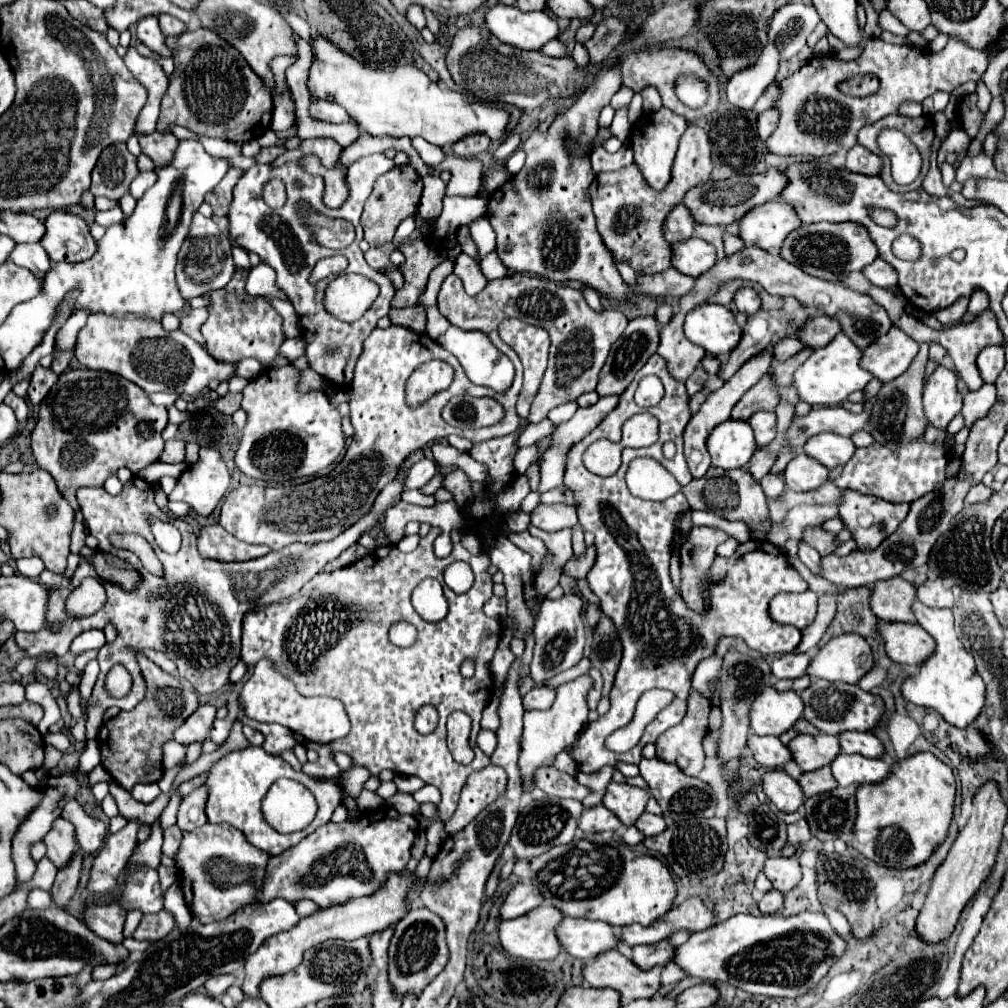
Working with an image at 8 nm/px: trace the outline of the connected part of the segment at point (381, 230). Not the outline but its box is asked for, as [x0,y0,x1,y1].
[361,165,423,247]

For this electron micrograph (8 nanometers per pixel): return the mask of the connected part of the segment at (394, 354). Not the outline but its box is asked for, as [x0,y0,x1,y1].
[219,325,521,551]

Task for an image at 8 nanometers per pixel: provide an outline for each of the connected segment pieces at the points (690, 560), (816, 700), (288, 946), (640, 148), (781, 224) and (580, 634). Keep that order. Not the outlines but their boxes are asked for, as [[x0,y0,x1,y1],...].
[[681,527,729,613],[801,679,885,735],[241,873,417,997],[631,109,687,191],[739,201,801,251],[531,595,585,685]]

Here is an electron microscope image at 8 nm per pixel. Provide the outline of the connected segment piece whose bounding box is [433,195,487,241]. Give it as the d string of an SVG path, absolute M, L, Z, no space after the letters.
M443 197L443 211L437 219L435 235L439 241L443 241L447 235L453 235L459 225L469 225L477 217L487 213L487 197Z

